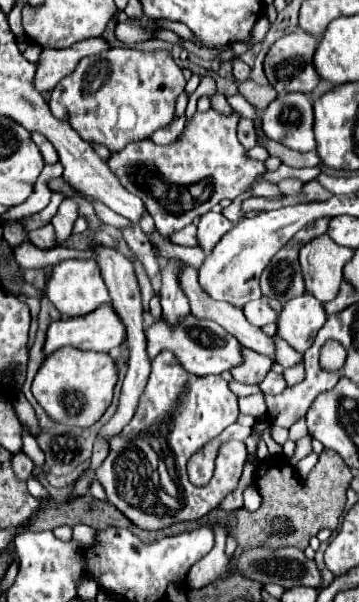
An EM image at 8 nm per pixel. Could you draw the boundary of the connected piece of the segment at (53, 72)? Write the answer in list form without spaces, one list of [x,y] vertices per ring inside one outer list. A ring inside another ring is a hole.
[[[104,37],[96,39],[84,39],[80,43],[74,43],[72,47],[66,49],[44,49],[38,61],[36,77],[34,77],[34,87],[42,91],[52,91],[66,75],[70,75],[78,61],[86,55],[100,55],[108,51],[110,45]]]

